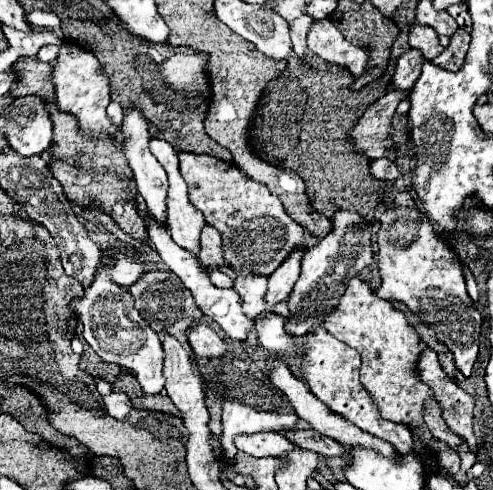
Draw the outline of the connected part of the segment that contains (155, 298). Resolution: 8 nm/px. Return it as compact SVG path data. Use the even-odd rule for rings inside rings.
M149 271L135 285L131 285L129 289L131 289L131 295L135 297L135 307L153 325L153 329L157 333L161 333L161 331L165 333L167 331L167 319L177 319L175 325L169 323L169 327L171 327L171 333L175 337L179 337L187 329L187 319L193 319L197 323L203 317L201 309L191 299L191 293L187 293L187 287L179 281L179 277L175 277L169 271Z

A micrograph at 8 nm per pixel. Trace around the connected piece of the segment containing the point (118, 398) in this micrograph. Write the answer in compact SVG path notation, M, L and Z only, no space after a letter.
M111 393L107 397L103 397L105 405L107 405L107 411L111 417L115 419L121 419L127 417L127 413L131 413L133 405L131 405L131 399L125 395L125 393Z

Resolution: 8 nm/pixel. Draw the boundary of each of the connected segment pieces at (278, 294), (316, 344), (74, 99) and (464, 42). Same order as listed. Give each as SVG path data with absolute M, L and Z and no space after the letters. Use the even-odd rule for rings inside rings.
M293 249L291 257L287 257L287 261L283 261L283 265L279 265L271 277L269 277L269 289L265 293L265 301L269 303L277 303L289 297L297 277L299 277L299 265L301 265L301 257L305 253L303 249Z
M317 327L309 337L309 349L305 353L305 361L301 365L303 377L309 383L309 389L315 397L319 397L331 411L347 417L353 421L359 429L377 435L385 441L391 441L397 449L401 449L401 431L397 431L397 423L391 423L381 417L379 409L375 409L375 401L371 401L371 395L367 389L363 389L359 381L359 367L361 357L355 349L343 345L335 337L327 333L327 329Z
M61 45L57 61L53 65L53 81L55 81L57 107L63 113L71 113L71 115L77 117L79 131L87 133L89 137L95 137L99 133L107 133L109 137L117 139L117 133L119 133L117 127L121 127L121 111L123 111L123 107L119 103L111 101L107 77L103 73L103 67L99 65L99 59L95 59L93 53L85 53L85 49L79 49L77 45L71 45L71 47Z
M457 29L457 33L453 33L449 39L447 49L443 49L443 53L437 55L433 63L447 71L459 71L459 67L465 61L467 49L469 49L469 33L465 29Z

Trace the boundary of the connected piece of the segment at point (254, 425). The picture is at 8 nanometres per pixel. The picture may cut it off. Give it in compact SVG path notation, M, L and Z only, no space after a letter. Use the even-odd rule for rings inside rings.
M229 401L229 405L223 407L223 435L221 445L225 451L225 457L233 461L235 449L235 437L247 435L247 433L259 433L259 431L297 431L297 415L279 415L279 413L267 413L257 411L249 405L243 405L239 401Z

